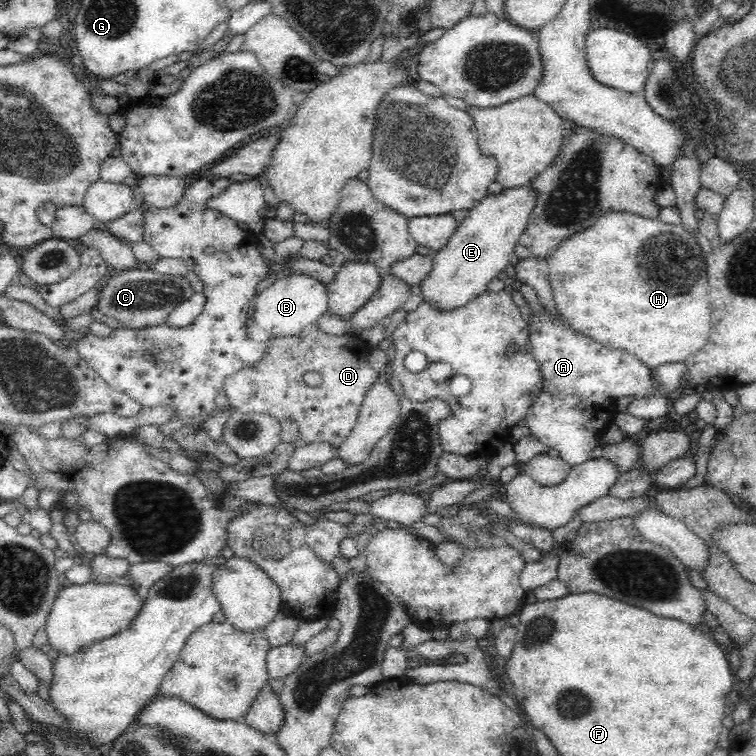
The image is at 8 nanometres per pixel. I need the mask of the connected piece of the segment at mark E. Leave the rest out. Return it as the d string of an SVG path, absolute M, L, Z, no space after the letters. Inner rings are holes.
M531 183L516 188L502 188L499 193L484 196L471 208L446 246L436 252L430 274L420 283L424 303L434 309L452 310L482 294L488 283L500 274L500 270L508 266L519 236L524 232L537 204L537 194L531 188Z

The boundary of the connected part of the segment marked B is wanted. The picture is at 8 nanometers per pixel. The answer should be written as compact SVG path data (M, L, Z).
M295 272L291 276L280 278L255 295L255 300L251 303L254 313L250 326L259 337L266 339L296 336L304 328L314 324L327 310L327 294L325 284L310 275Z

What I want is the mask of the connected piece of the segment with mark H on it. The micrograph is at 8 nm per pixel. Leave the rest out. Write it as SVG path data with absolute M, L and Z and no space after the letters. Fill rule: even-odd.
M605 212L595 220L587 229L574 233L570 238L559 244L554 256L549 258L549 281L553 291L556 308L574 330L582 333L595 341L602 340L602 344L610 348L624 349L626 353L634 355L642 361L646 367L658 368L668 362L685 362L690 355L698 352L710 338L711 333L711 308L709 307L709 285L707 264L704 259L704 252L700 248L696 237L688 232L681 223L669 224L660 218L646 218L631 212Z

